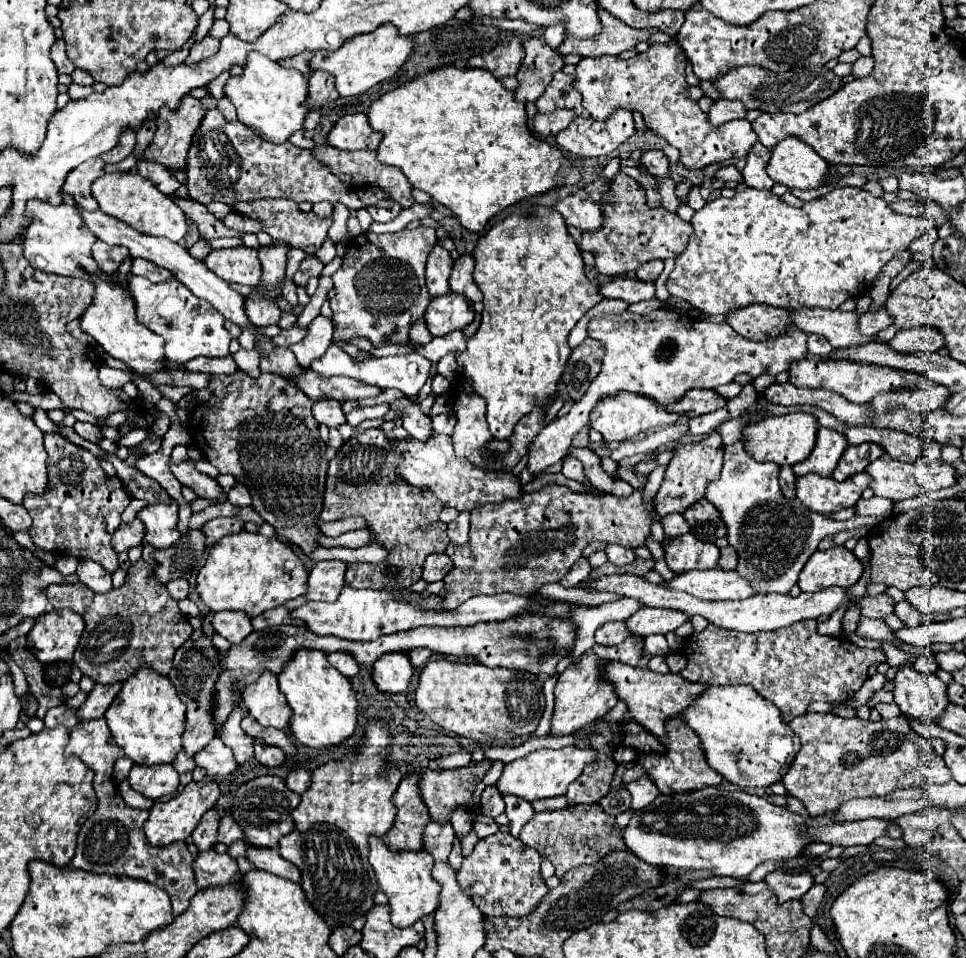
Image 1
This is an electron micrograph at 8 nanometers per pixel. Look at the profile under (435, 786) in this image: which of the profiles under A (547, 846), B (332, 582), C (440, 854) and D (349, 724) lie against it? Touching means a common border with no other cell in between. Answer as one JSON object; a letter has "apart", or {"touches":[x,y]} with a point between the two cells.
{"A":"apart","B":"apart","C":{"touches":[439,822]},"D":"apart"}

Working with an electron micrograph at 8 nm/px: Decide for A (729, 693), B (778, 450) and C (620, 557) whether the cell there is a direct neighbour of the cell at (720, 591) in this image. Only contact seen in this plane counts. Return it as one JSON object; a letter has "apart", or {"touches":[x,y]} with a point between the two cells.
{"A":"apart","B":"apart","C":"apart"}

